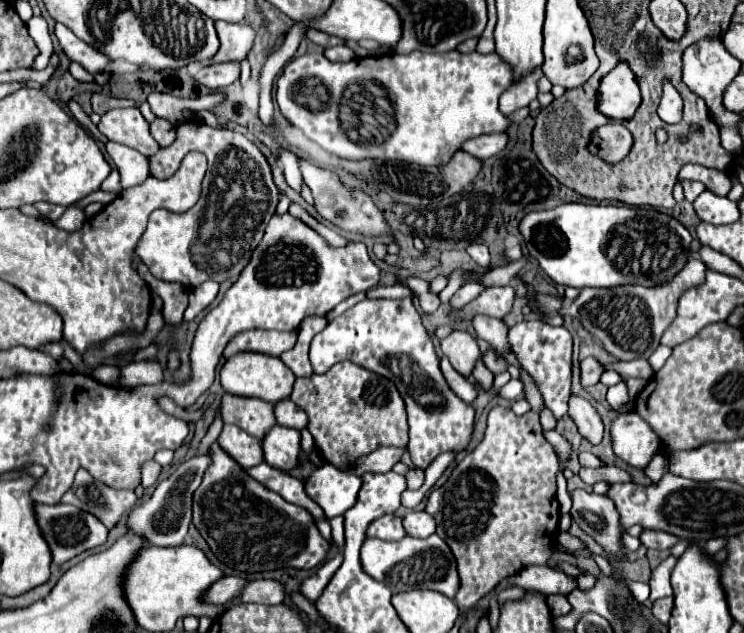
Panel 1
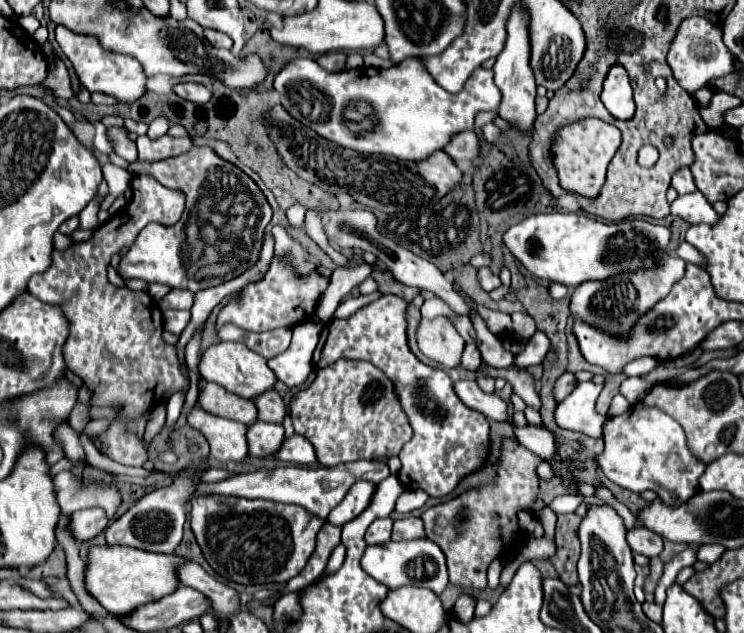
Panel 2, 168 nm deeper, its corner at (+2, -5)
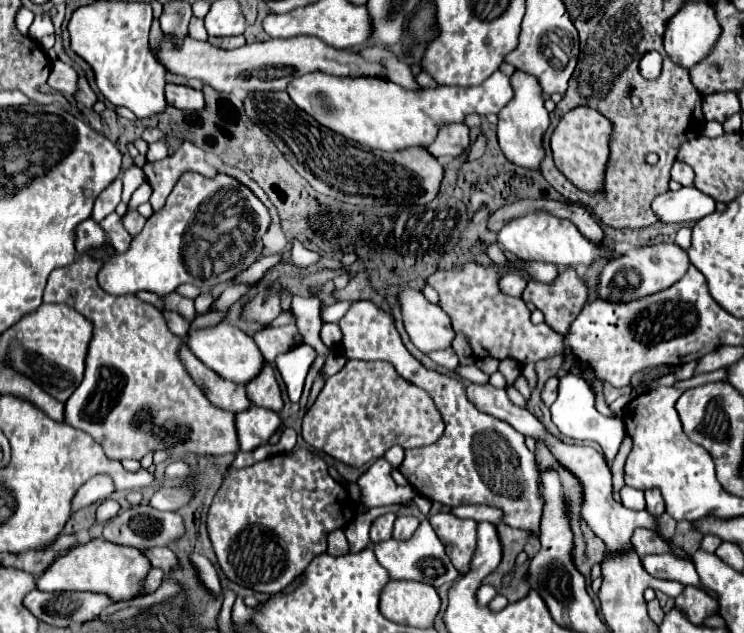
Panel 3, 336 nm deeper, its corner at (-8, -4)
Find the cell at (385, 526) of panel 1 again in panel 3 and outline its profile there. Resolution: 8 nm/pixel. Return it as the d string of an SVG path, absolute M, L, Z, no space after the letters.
M386 513L386 515L380 515L372 521L372 527L370 527L370 539L372 541L386 541L392 537L392 525L394 525L394 519L396 519L396 513Z

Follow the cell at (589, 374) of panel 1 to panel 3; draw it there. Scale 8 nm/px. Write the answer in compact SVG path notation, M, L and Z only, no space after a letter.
M550 377L544 387L542 387L542 393L540 393L540 399L546 403L546 405L552 405L552 401L556 401L556 395L558 395L558 379L556 377Z

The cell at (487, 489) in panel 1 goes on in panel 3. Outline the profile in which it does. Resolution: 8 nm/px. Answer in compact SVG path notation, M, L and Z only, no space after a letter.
M438 513L430 517L430 525L446 547L452 565L456 565L460 573L466 573L476 547L476 523L452 517L450 513Z

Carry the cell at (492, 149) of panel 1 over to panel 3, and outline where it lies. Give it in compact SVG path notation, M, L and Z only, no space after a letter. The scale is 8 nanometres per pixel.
M460 123L460 125L442 125L440 133L436 135L436 141L428 145L426 151L438 159L446 159L462 155L468 147L470 147L468 127Z

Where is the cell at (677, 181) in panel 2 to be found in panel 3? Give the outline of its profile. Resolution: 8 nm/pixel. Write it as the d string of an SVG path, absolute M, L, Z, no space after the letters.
M676 161L672 165L672 179L678 181L680 185L684 185L684 187L690 187L692 185L692 169L686 163Z

